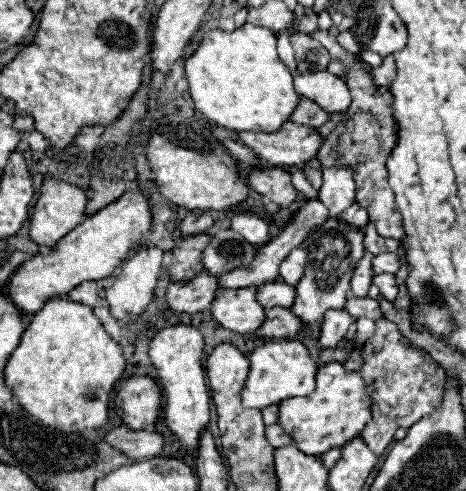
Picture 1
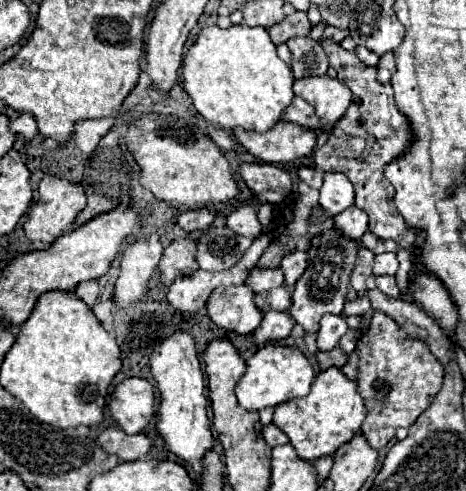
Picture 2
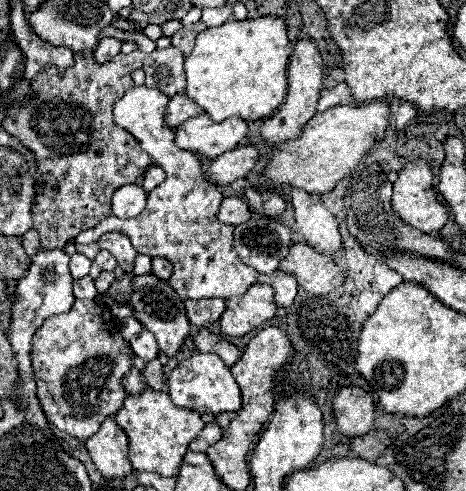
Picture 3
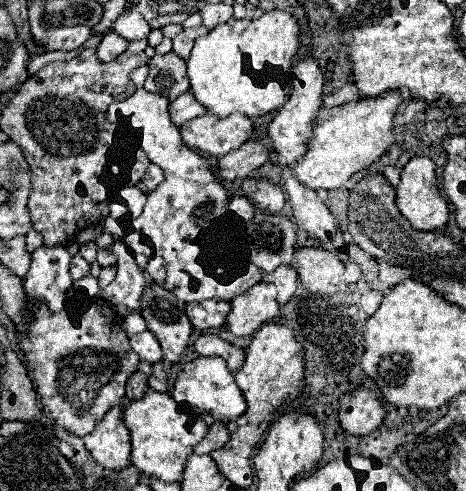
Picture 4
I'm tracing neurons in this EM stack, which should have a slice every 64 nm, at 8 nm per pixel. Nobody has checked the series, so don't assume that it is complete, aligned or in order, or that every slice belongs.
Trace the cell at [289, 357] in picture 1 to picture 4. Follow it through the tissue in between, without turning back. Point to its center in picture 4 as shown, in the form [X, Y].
[205, 387]

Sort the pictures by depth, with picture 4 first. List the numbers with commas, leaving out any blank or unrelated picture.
4, 3, 2, 1

